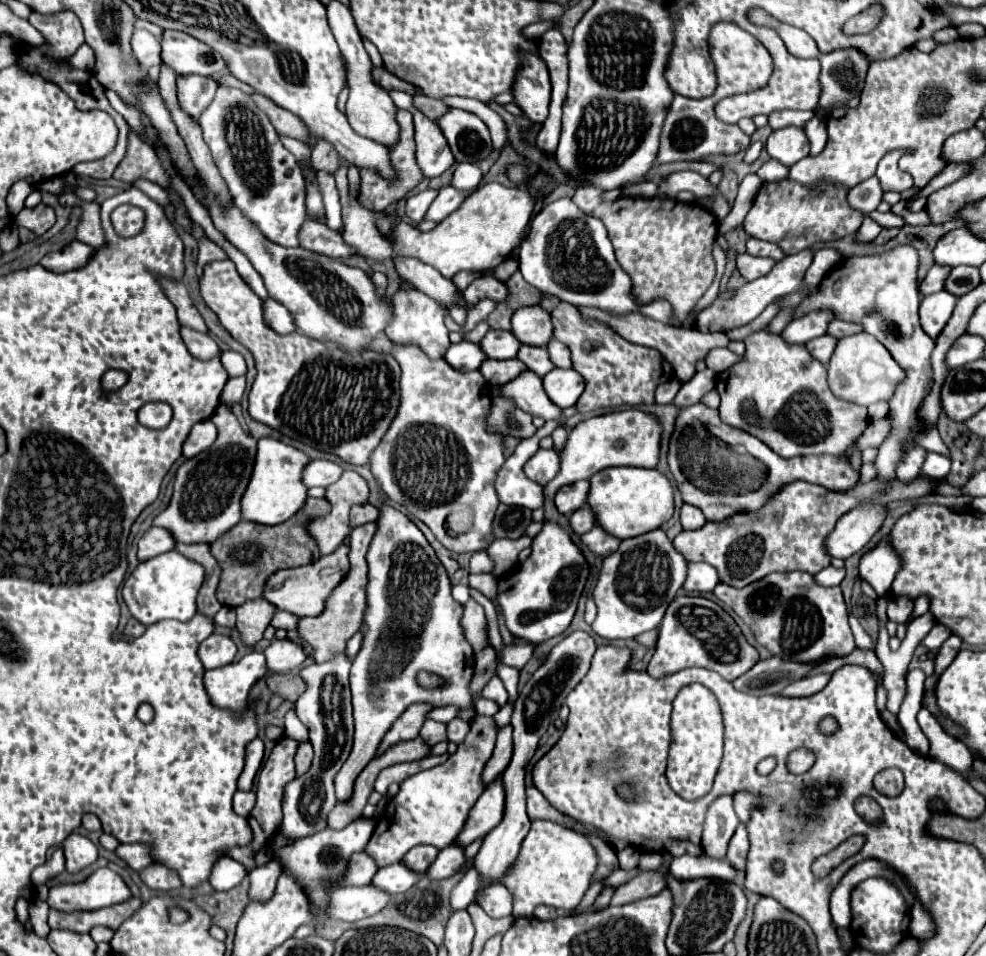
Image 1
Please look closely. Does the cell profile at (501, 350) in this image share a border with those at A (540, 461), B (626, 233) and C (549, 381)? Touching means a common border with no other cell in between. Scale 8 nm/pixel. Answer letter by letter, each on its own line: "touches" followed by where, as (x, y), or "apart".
A: apart
B: apart
C: apart

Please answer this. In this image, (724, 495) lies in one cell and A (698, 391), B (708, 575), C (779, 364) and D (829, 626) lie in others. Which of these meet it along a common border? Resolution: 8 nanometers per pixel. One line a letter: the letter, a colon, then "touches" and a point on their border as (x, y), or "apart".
A: touches (690, 405)
B: apart
C: touches (767, 445)
D: apart

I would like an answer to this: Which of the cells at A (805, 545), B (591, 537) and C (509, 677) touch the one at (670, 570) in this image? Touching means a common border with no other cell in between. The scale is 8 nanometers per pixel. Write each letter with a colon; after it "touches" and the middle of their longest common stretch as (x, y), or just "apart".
A: touches (679, 552)
B: touches (614, 550)
C: apart

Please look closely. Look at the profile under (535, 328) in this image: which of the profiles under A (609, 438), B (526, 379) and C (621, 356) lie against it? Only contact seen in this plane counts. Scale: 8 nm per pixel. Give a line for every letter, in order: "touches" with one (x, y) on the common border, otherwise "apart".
A: apart
B: apart
C: touches (552, 325)

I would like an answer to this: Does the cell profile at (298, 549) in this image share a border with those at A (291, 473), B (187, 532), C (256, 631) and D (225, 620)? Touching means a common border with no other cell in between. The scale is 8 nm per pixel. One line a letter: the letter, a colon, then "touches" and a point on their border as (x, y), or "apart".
A: touches (279, 523)
B: touches (224, 532)
C: touches (247, 601)
D: touches (228, 606)

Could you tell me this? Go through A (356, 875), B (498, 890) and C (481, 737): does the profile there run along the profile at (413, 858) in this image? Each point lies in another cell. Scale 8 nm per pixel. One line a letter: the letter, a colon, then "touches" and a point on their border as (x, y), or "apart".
A: apart
B: apart
C: touches (419, 845)

